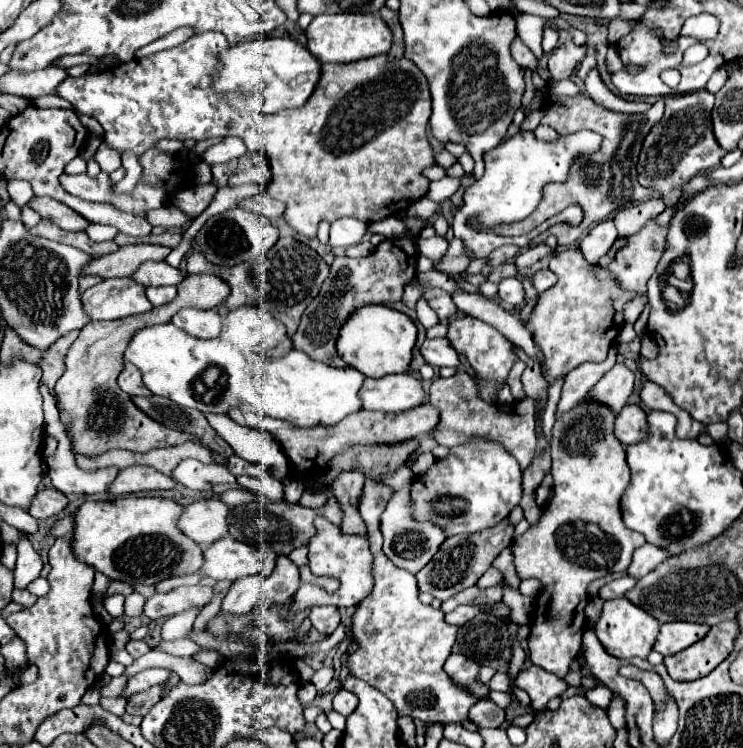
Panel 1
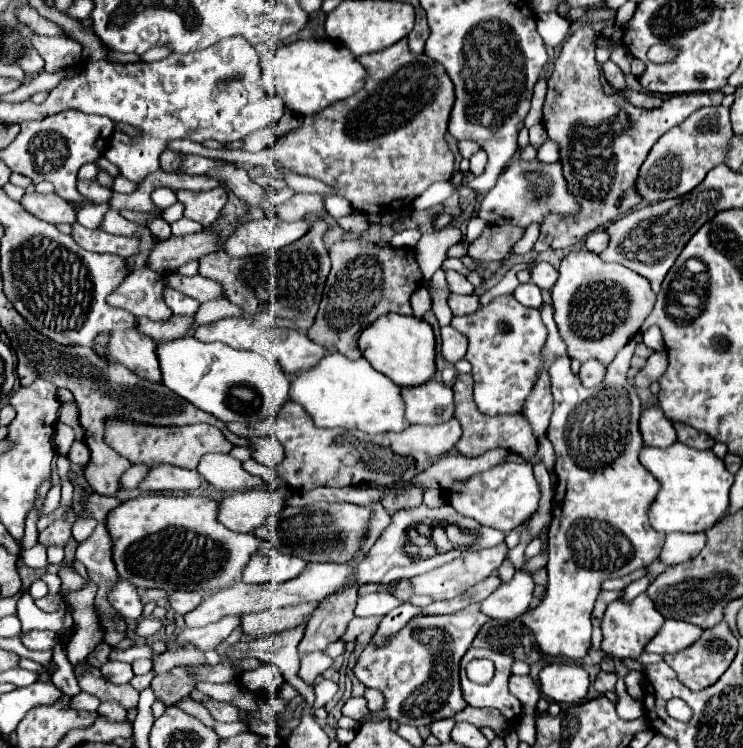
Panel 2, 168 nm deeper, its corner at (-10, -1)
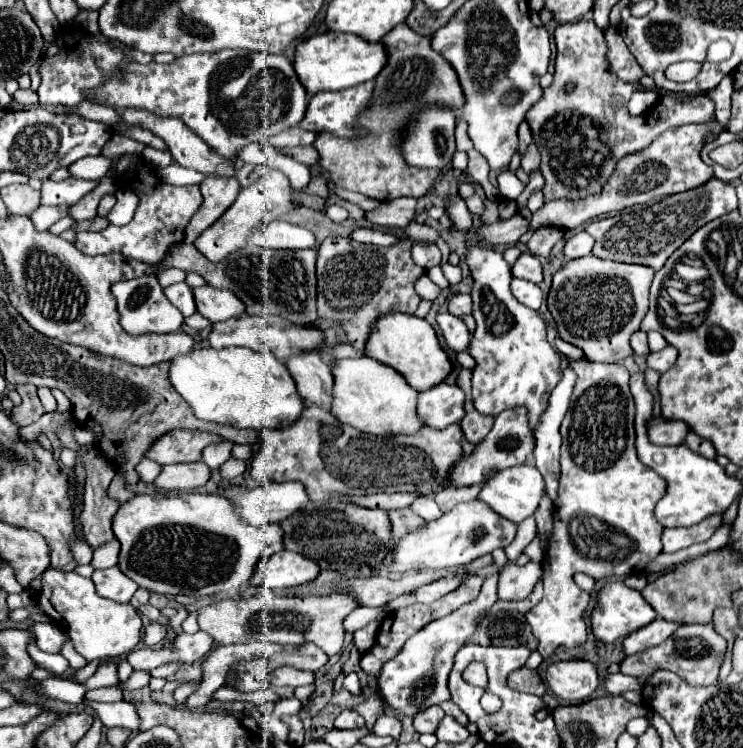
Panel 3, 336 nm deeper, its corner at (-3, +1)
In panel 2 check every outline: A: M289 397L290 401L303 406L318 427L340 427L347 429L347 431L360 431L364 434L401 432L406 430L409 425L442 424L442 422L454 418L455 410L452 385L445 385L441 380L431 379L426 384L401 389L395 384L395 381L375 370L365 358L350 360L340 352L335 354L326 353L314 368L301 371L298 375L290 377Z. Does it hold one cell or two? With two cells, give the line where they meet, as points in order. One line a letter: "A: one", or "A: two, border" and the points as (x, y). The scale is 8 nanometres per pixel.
A: two, border (402, 389), (401, 397), (404, 417), (409, 424)

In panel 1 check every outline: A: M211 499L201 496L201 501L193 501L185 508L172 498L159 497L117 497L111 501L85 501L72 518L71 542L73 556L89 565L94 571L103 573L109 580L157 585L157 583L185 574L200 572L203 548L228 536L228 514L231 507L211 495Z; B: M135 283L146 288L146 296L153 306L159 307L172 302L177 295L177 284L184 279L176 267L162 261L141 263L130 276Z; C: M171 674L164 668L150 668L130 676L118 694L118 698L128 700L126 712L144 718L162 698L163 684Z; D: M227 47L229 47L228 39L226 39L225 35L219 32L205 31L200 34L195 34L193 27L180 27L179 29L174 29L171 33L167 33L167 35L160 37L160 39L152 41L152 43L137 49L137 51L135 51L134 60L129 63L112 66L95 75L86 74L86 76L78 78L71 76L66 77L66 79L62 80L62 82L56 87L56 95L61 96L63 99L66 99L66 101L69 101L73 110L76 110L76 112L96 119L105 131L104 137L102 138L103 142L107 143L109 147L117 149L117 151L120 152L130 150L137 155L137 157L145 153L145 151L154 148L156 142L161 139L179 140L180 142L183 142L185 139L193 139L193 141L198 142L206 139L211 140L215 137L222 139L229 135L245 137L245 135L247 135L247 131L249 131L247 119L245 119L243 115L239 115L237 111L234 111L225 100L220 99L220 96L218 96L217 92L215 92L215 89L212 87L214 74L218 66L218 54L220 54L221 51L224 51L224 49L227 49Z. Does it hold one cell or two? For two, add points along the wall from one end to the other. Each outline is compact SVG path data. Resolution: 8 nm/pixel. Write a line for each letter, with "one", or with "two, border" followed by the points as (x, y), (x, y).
A: two, border (184, 508), (175, 524), (202, 548)
B: two, border (175, 286), (158, 284), (149, 285), (146, 288)
C: two, border (162, 685), (154, 684), (145, 690), (137, 692), (128, 700)
D: two, border (194, 34), (187, 40), (172, 47), (135, 58)

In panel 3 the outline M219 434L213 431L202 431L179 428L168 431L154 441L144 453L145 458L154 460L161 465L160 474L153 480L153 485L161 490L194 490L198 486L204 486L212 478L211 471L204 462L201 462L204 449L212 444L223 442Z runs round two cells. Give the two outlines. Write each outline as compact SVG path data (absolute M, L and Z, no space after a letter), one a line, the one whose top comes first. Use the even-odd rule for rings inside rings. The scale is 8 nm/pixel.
M174 429L158 437L144 456L161 466L196 463L201 461L204 449L223 440L225 439L213 431Z
M204 462L178 463L161 466L160 474L153 480L153 485L161 490L194 490L204 486L212 478L211 471Z

